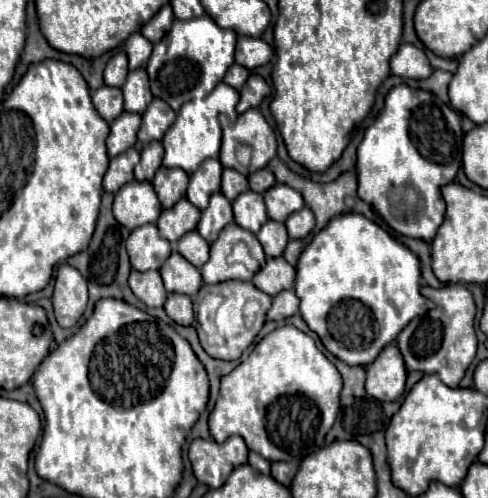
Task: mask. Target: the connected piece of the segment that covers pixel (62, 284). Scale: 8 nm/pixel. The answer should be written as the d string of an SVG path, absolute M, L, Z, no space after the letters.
M62 264L54 284L54 314L62 328L72 328L82 318L88 304L88 288L82 274L70 264Z

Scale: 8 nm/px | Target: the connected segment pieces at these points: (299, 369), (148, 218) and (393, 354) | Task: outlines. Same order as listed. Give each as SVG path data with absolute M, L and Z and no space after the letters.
M280 326L264 336L254 346L250 356L222 378L218 394L220 398L216 400L216 406L208 418L210 434L218 444L222 444L228 436L238 434L252 452L258 452L270 462L300 464L304 460L302 456L308 456L310 452L316 452L324 446L324 438L340 410L340 386L340 372L316 348L314 340L294 326Z
M130 182L124 184L114 196L114 218L134 230L136 226L156 222L162 206L150 182Z
M388 344L380 356L366 366L366 372L368 396L384 402L392 402L402 396L406 384L406 366L396 344Z

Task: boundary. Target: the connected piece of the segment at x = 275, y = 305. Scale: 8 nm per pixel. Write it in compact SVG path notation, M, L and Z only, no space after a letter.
M284 290L280 292L276 298L272 298L272 308L268 310L268 320L280 322L286 320L288 316L298 314L298 296L294 294L294 290Z

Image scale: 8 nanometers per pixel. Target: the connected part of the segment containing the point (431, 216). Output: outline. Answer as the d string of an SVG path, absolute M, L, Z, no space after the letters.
M396 86L386 96L384 110L366 130L358 146L358 196L370 204L392 230L430 244L446 210L440 188L456 178L460 166L460 116L430 92Z

